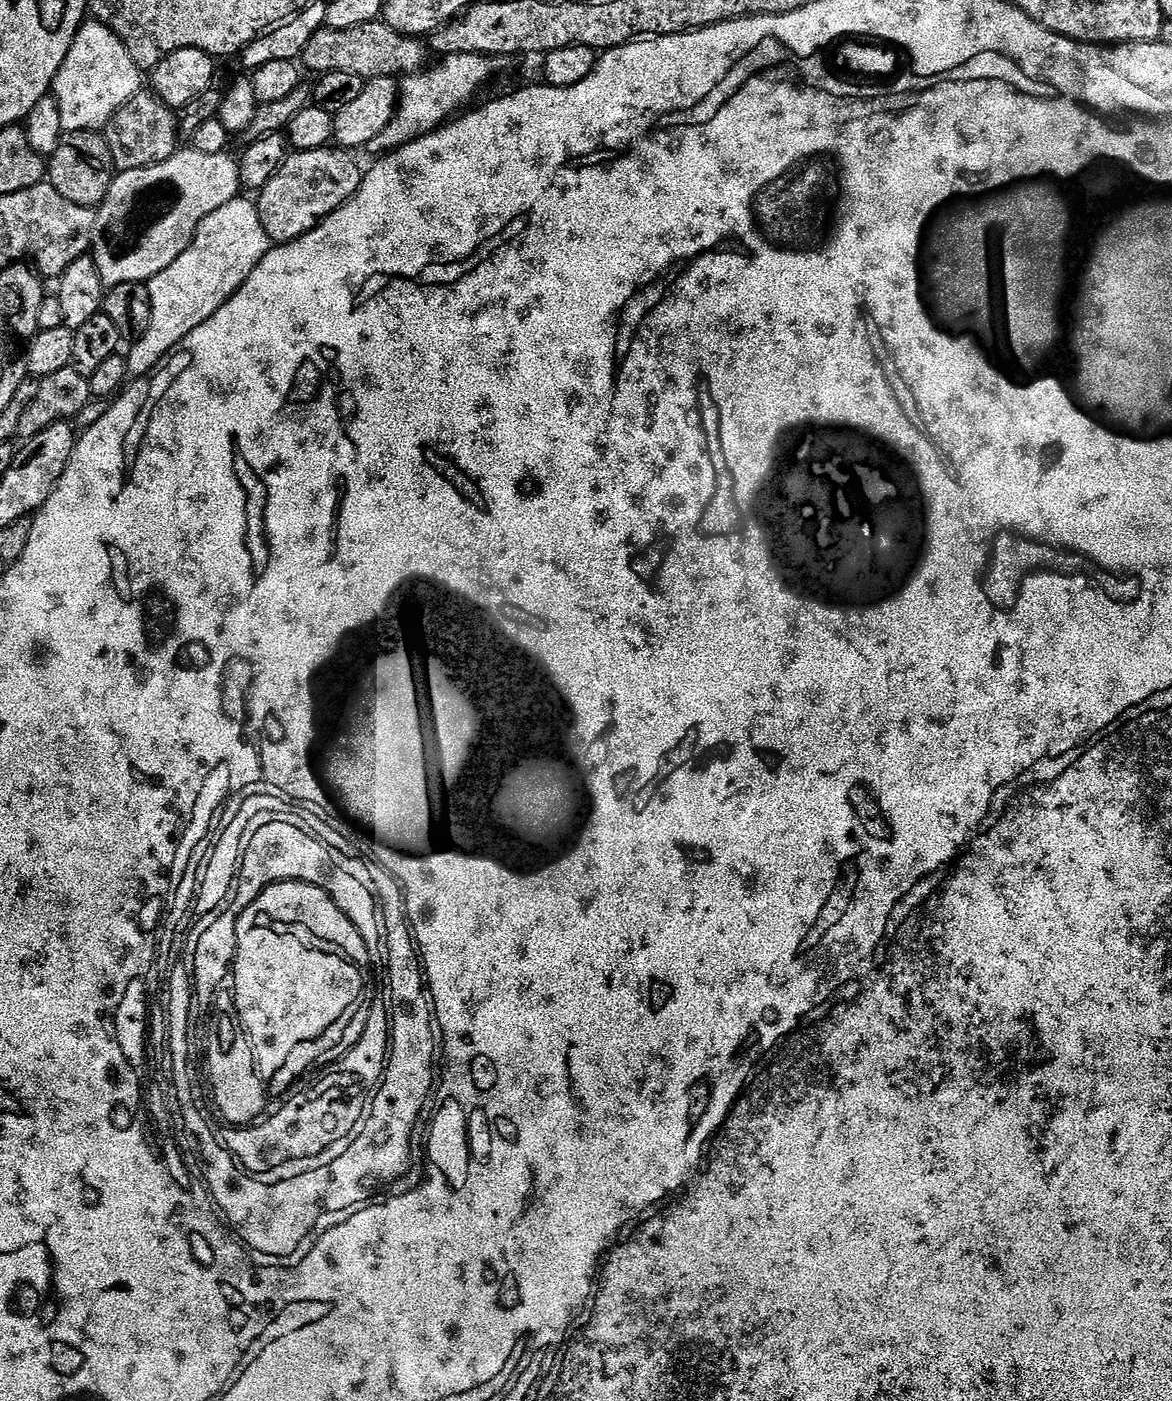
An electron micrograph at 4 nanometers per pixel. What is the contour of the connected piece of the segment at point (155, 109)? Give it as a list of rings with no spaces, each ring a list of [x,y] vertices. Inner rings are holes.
[[[142,90],[130,98],[126,106],[119,108],[102,130],[102,135],[106,146],[110,146],[112,167],[116,172],[149,168],[166,162],[166,158],[174,155],[181,143],[177,113],[148,90]]]

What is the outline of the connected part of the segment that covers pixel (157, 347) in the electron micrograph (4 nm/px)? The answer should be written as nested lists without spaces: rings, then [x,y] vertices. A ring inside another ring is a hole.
[[[237,198],[226,202],[226,206],[218,206],[218,210],[214,210],[214,214],[210,214],[198,226],[196,236],[185,252],[178,254],[178,258],[174,258],[174,262],[170,262],[170,266],[166,266],[162,274],[147,281],[152,307],[150,326],[146,334],[142,334],[140,339],[129,347],[132,349],[126,352],[128,370],[133,377],[149,375],[157,364],[179,346],[182,338],[190,334],[190,330],[198,330],[198,326],[202,326],[206,318],[213,316],[243,286],[246,278],[250,278],[254,266],[258,266],[258,262],[262,262],[262,258],[267,254],[270,241],[262,226],[260,212],[251,199],[249,201],[244,199]]]

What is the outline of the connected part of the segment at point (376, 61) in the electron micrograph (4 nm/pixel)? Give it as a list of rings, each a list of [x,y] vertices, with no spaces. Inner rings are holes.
[[[382,22],[353,28],[325,26],[310,38],[302,57],[302,64],[307,71],[309,68],[310,71],[316,72],[315,74],[325,72],[358,74],[367,82],[379,76],[400,78],[421,71],[426,64],[424,52],[426,53],[425,45],[419,39],[398,34]]]

